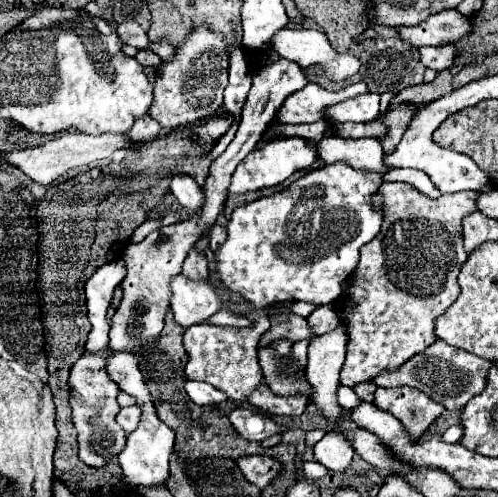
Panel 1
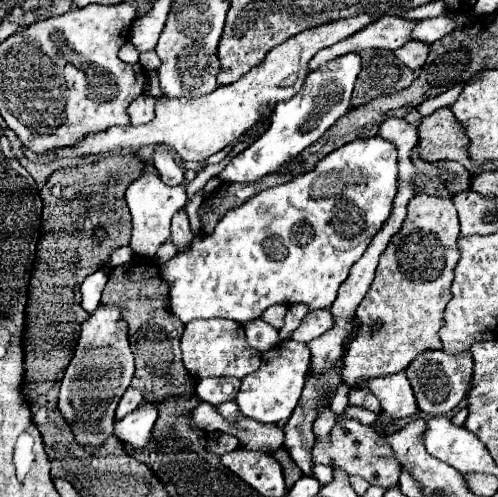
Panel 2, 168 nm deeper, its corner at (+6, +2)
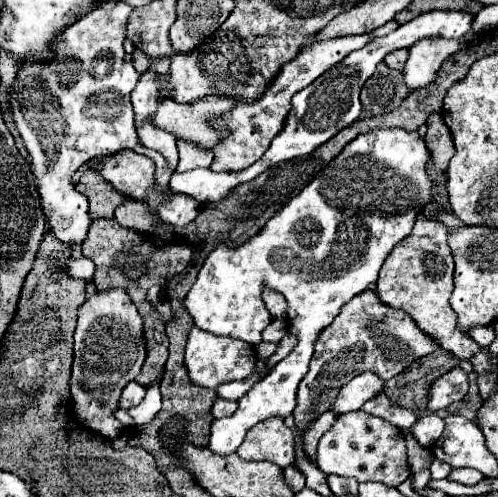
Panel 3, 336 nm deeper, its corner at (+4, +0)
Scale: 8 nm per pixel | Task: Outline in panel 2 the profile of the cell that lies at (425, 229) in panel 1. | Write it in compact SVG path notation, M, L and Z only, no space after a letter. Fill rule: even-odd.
M418 194L408 202L408 216L402 230L380 256L376 278L356 310L356 318L362 326L344 356L344 382L332 398L334 416L344 414L348 406L346 394L354 382L400 372L408 368L420 352L442 348L438 330L444 326L444 308L452 296L452 272L460 256L456 246L458 238L458 214L450 198ZM378 320L382 320L384 326L372 332L372 324Z

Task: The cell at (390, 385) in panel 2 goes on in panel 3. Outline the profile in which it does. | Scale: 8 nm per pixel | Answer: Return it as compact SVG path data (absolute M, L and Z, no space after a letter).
M362 372L356 378L352 378L346 386L342 386L332 410L336 414L360 410L364 402L384 392L386 392L386 382L382 378L376 378L374 372Z

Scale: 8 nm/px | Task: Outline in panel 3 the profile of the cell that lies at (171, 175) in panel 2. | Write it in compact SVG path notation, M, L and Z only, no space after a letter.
M144 122L138 130L138 138L144 146L160 152L166 160L168 160L168 166L170 170L174 172L176 170L176 164L178 164L178 150L176 150L176 138L156 126L152 126L150 122Z

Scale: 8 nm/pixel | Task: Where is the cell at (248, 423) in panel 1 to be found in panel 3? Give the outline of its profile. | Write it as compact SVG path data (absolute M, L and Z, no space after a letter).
M218 398L218 400L214 402L214 406L212 406L212 414L214 414L214 418L224 418L224 416L234 414L234 410L236 410L236 408L238 408L238 402Z

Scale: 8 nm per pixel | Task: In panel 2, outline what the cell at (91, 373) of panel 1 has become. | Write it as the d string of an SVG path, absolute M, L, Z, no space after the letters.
M100 304L100 308L96 308L90 314L90 318L82 324L74 358L70 360L64 380L62 380L62 386L60 386L58 408L60 408L62 416L68 420L68 424L72 426L72 432L82 446L100 446L108 436L112 436L114 410L116 410L122 394L130 386L132 376L134 376L134 354L132 354L130 342L128 342L128 324L122 320L118 306Z

